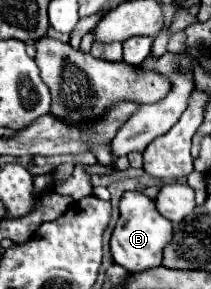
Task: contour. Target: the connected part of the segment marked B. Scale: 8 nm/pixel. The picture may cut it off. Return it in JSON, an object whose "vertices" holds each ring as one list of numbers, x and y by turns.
{"vertices":[[124,193,120,199,120,219,110,239,112,259,128,273,156,269,160,267,160,257,164,257,162,251,168,241,172,241,172,223,158,213,154,201,144,193]]}

